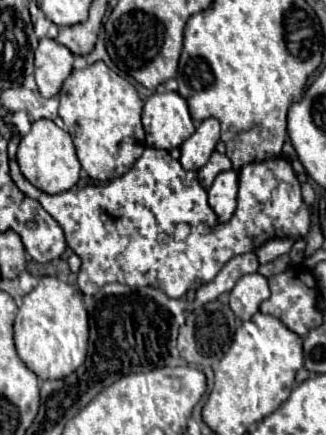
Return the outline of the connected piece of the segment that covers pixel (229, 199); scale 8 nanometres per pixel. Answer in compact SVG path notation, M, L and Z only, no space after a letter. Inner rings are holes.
M228 169L220 173L212 187L208 189L208 203L218 215L218 223L228 223L236 209L236 191L238 191L238 173Z

